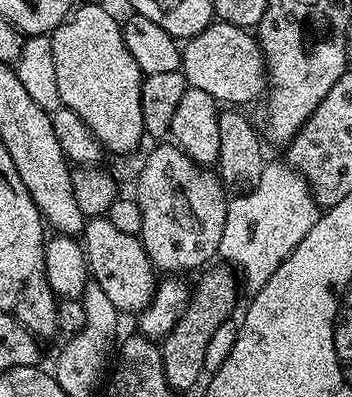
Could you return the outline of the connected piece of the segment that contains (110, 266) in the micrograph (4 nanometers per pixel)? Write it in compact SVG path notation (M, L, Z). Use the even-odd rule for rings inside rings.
M107 216L94 217L87 219L84 223L82 245L84 247L84 256L88 263L91 281L98 283L105 290L111 303L114 304L114 308L119 310L119 313L124 316L126 314L136 316L141 311L144 311L150 304L156 290L158 274L151 260L146 256L146 248L140 243L139 237L130 232L121 232L120 229L114 228L114 224L110 224Z

